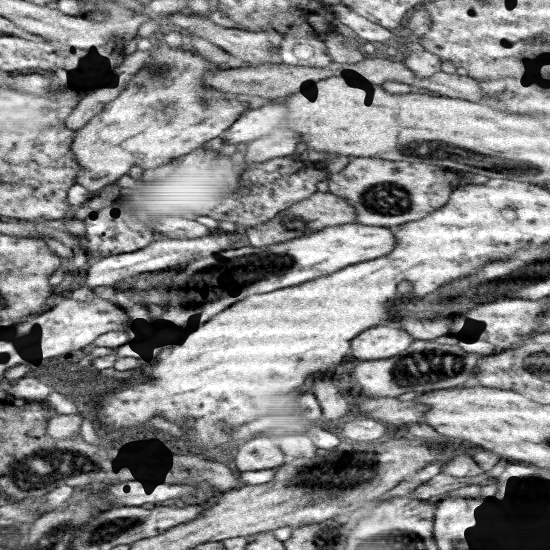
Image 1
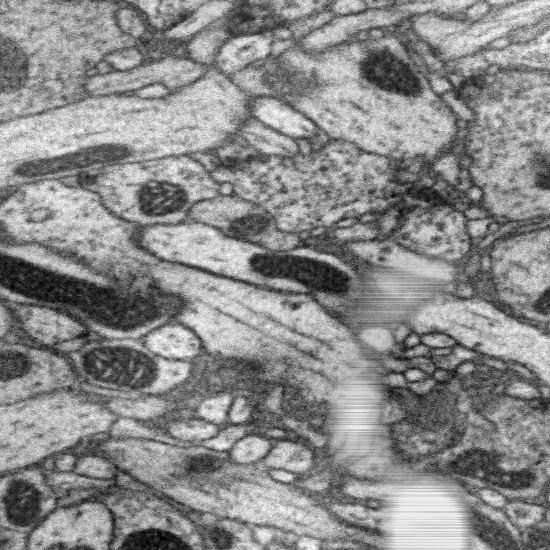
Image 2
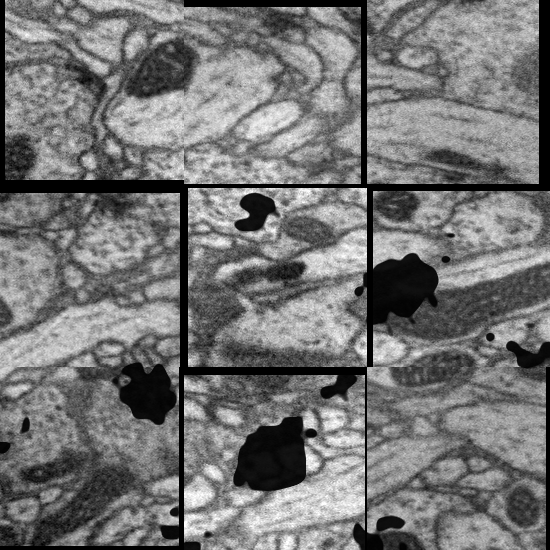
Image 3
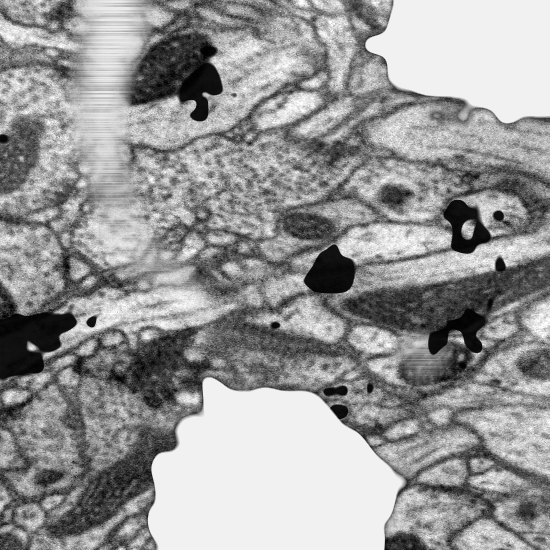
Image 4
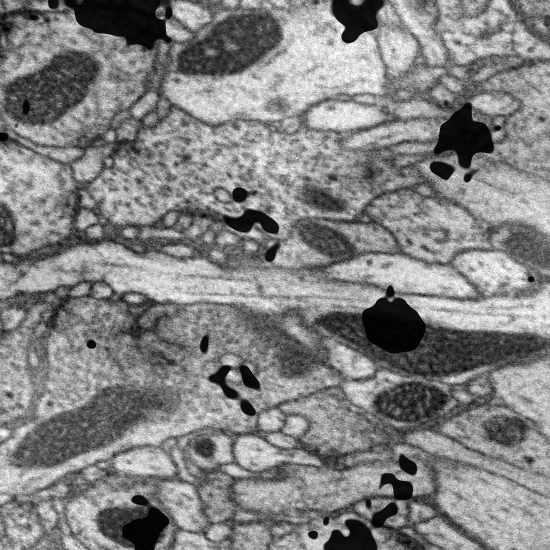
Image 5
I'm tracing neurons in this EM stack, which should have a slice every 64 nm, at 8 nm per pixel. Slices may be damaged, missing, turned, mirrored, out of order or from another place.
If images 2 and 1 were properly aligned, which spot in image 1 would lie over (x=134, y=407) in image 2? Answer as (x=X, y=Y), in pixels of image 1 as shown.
(x=415, y=407)

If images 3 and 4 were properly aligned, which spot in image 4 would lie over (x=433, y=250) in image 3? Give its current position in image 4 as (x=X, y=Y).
(x=427, y=243)

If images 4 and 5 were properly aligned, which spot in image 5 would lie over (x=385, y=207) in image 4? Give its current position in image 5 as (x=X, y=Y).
(x=399, y=239)

